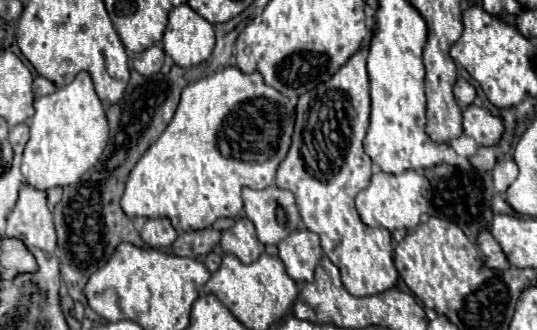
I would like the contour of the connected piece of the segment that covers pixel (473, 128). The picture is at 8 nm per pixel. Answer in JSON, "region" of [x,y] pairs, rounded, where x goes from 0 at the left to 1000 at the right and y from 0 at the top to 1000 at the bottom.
{"region":[[[873,318],[862,336],[862,397],[866,409],[881,415],[896,445],[918,445],[929,433],[940,379],[933,355],[914,348],[903,324]]]}

